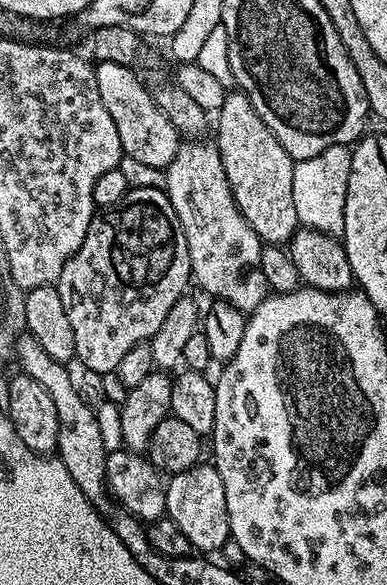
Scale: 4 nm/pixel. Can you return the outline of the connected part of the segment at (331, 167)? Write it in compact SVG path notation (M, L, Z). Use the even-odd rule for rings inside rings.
M334 145L313 159L299 160L294 166L294 209L301 224L327 235L343 236L346 217L346 189L350 181L353 152L345 145Z

